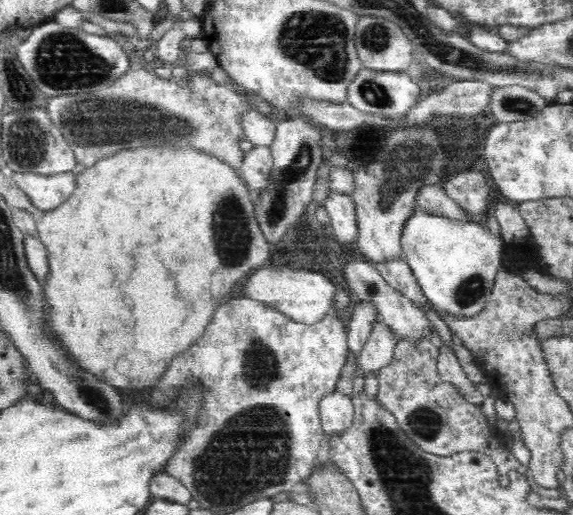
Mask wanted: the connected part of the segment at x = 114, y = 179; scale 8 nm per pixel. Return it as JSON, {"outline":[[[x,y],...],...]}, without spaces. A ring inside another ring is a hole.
{"outline":[[[173,148],[125,150],[117,156],[101,160],[97,166],[86,169],[81,175],[76,176],[76,190],[69,200],[57,209],[40,214],[36,226],[37,236],[46,246],[49,266],[47,276],[39,280],[43,302],[47,304],[47,310],[43,308],[43,324],[41,324],[43,335],[53,345],[57,343],[57,348],[65,353],[77,369],[93,374],[93,377],[99,378],[99,381],[105,382],[107,386],[119,390],[119,394],[135,400],[133,405],[144,401],[144,396],[159,380],[159,376],[167,370],[167,364],[173,360],[173,356],[179,356],[185,348],[188,349],[205,334],[216,308],[223,303],[225,294],[229,294],[239,278],[261,267],[261,264],[265,264],[269,258],[269,242],[263,236],[263,231],[257,222],[250,192],[242,179],[237,179],[235,174],[225,164],[207,158],[195,150],[173,150]]]}

